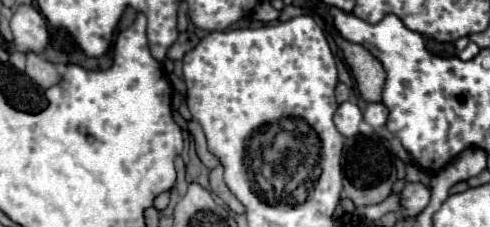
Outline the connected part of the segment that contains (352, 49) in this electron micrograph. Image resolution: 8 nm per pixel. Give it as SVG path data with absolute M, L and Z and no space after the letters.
M345 41L341 45L347 65L357 81L357 89L365 101L381 101L385 87L385 69L377 57L373 57L365 47Z

